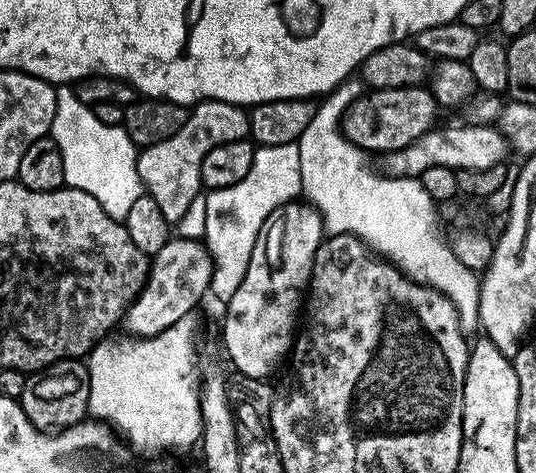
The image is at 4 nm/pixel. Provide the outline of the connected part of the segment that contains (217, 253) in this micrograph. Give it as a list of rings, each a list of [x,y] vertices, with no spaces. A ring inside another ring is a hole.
[[[298,142],[259,146],[253,156],[253,168],[249,168],[248,174],[242,180],[237,180],[237,184],[229,184],[229,188],[206,191],[207,211],[203,238],[214,260],[209,291],[211,298],[213,296],[219,301],[219,304],[225,304],[233,296],[233,292],[237,292],[237,288],[241,288],[241,280],[245,280],[245,272],[249,272],[249,256],[253,252],[255,239],[259,237],[265,220],[275,207],[296,201],[302,193],[301,152]]]

